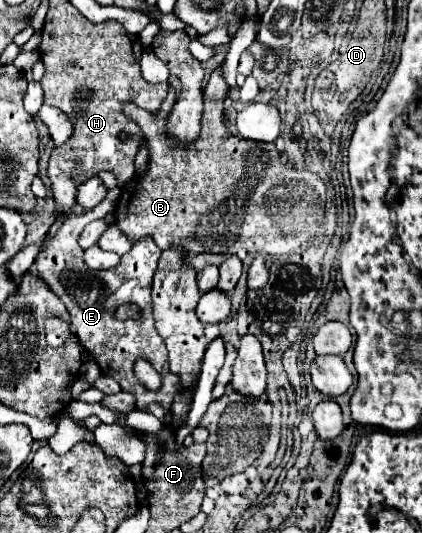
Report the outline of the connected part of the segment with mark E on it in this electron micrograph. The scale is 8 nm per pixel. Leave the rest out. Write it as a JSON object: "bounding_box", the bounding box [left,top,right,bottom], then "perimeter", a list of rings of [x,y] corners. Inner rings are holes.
{"bounding_box":[35,188,181,410],"perimeter":[[[119,188],[107,192],[105,200],[97,208],[83,214],[69,214],[67,218],[57,220],[35,258],[35,266],[39,276],[67,306],[71,314],[73,332],[77,334],[81,346],[93,354],[101,372],[105,376],[115,378],[121,390],[133,392],[137,396],[139,410],[147,408],[153,402],[169,408],[175,394],[179,394],[181,384],[179,384],[179,376],[167,370],[165,344],[153,326],[153,314],[151,314],[151,282],[157,270],[157,262],[161,258],[161,250],[155,246],[155,242],[151,242],[151,238],[143,238],[125,256],[121,256],[121,262],[115,268],[95,272],[87,268],[87,264],[83,262],[83,250],[77,244],[77,238],[83,232],[83,228],[89,222],[104,219],[115,209],[117,200],[119,200]],[[121,304],[135,304],[141,312],[141,323],[133,320],[125,322],[115,320],[115,308],[119,308]],[[137,358],[147,358],[155,370],[163,372],[163,382],[159,390],[151,392],[147,388],[135,388],[133,366]]]}

